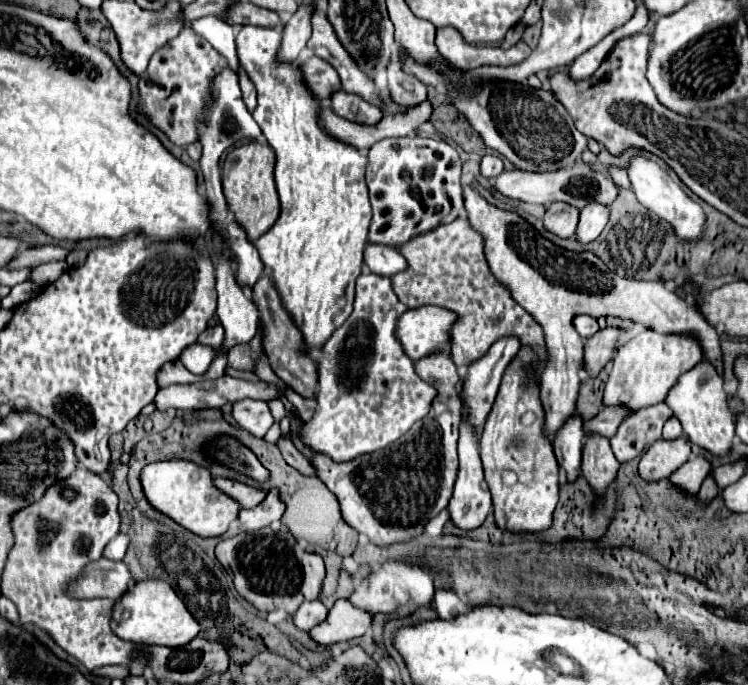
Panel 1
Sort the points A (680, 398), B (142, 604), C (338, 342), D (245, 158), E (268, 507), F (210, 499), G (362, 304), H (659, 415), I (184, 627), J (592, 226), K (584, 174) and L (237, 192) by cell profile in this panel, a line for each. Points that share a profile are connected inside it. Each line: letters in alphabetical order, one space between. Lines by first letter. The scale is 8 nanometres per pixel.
A
B I
C G
D L
E
F
H
J
K

